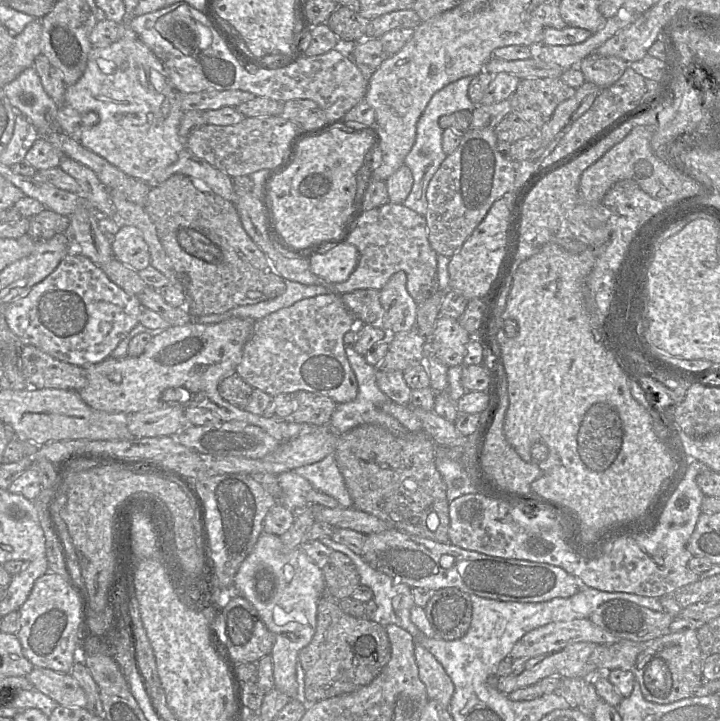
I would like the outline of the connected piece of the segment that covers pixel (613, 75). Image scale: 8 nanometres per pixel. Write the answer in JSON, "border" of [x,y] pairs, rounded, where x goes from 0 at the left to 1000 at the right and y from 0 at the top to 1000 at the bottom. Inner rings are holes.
{"border":[[[822,74],[811,80],[804,94],[813,112],[840,123],[853,117],[874,93],[874,87],[858,79],[838,79]]]}

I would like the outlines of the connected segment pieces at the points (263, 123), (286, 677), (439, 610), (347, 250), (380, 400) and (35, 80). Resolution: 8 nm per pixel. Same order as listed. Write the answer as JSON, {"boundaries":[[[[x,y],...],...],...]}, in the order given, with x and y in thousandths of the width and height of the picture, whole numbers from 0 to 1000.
{"boundaries":[[[[390,161],[347,162],[331,172],[281,173],[256,194],[271,216],[314,240],[318,245],[346,244],[363,234],[375,236],[392,226],[413,175]]],[[[364,738],[351,763],[333,782],[324,811],[331,824],[356,843],[372,874],[382,881],[375,906],[382,954],[410,969],[414,906],[432,890],[439,877],[442,834],[454,822],[447,788],[418,759],[400,761],[388,743]]],[[[636,816],[603,820],[589,846],[607,886],[635,888],[653,871],[657,849],[654,828]]],[[[478,337],[458,343],[451,351],[432,351],[431,373],[457,394],[481,390],[497,363],[497,347]]],[[[479,480],[479,490],[486,508],[494,521],[497,531],[497,545],[492,555],[486,558],[468,560],[465,570],[457,585],[457,591],[469,603],[488,596],[489,594],[503,589],[515,588],[532,592],[547,603],[564,605],[567,599],[553,583],[532,571],[531,562],[542,555],[525,537],[524,510],[514,506],[506,497],[506,492],[499,491],[488,480]]],[[[46,92],[8,117],[3,128],[24,157],[46,172],[54,189],[83,182],[78,171],[83,147],[63,128]]]]}

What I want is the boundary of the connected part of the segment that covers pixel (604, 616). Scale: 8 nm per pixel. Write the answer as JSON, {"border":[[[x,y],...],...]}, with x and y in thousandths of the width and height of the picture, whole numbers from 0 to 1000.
{"border":[[[853,831],[831,840],[817,859],[861,886],[899,890],[932,878],[931,867],[938,857],[922,847],[907,847],[875,834]]]}

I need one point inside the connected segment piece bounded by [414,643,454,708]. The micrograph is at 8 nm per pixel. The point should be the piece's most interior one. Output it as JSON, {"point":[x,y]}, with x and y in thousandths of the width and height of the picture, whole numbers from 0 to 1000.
{"point":[611,954]}

